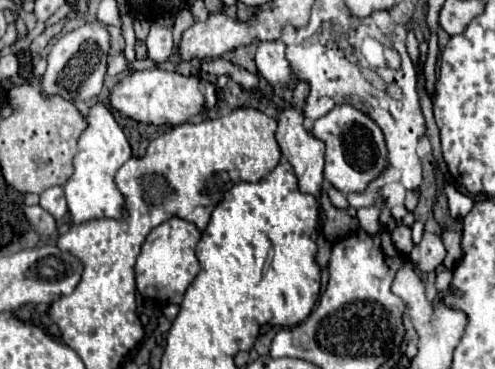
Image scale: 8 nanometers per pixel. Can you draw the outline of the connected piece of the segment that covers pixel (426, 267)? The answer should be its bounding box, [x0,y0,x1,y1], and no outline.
[408,233,444,271]

